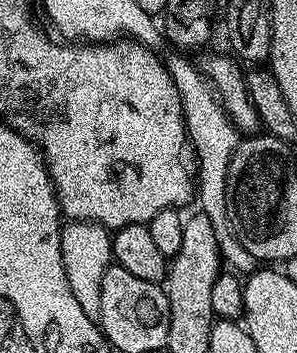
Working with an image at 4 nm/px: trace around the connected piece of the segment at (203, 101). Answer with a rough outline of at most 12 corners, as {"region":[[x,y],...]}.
{"region":[[174,55],[167,69],[195,157],[195,196],[224,263],[258,269],[227,215],[239,132],[212,83]]}

